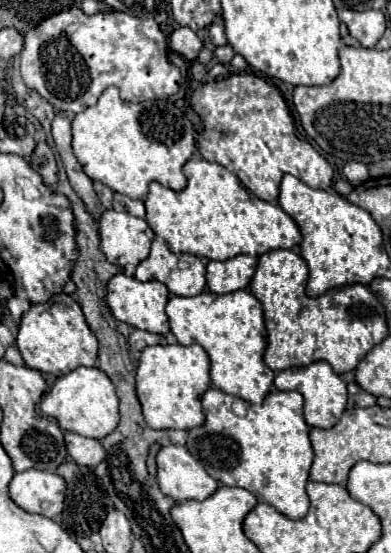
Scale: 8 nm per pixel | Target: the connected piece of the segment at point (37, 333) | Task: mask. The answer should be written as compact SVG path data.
M63 292L49 298L49 302L31 304L31 308L21 316L17 348L29 368L55 376L63 376L77 366L95 366L97 362L97 338L89 330L81 306Z

